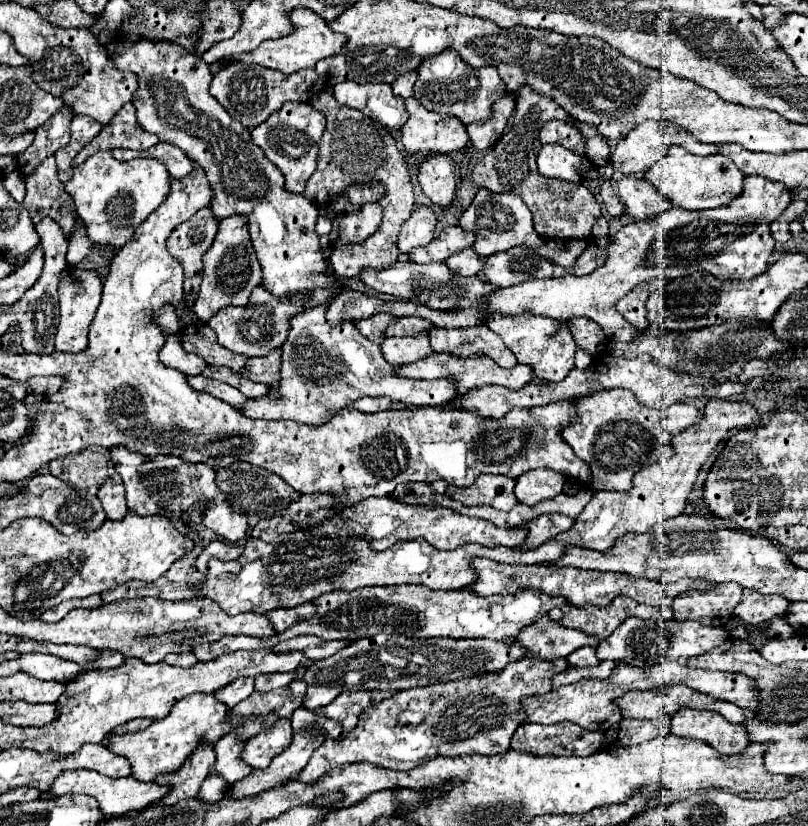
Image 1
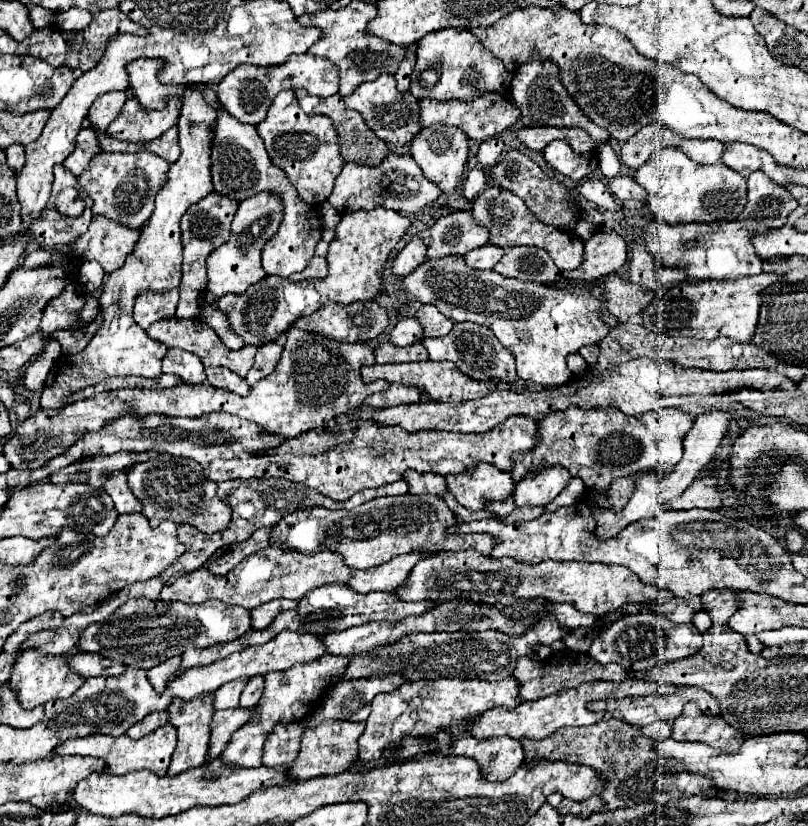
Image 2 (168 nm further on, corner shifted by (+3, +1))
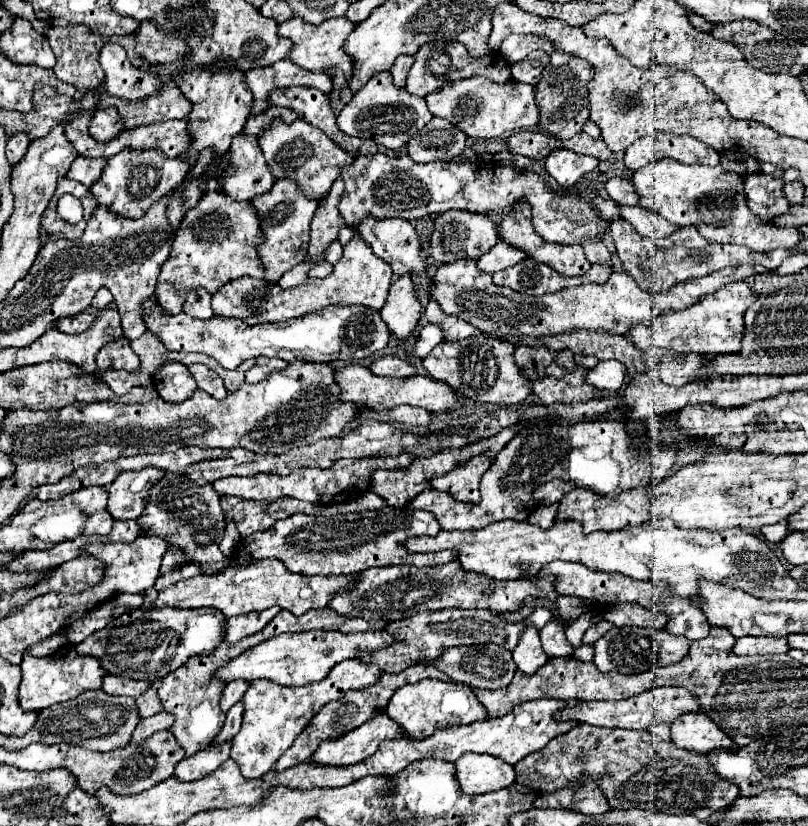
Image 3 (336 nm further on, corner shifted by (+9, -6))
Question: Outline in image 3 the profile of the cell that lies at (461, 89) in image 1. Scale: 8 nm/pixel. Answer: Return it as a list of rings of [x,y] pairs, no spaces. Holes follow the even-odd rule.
[[[448,42],[444,46],[434,46],[434,44],[424,44],[420,46],[420,50],[414,56],[414,64],[408,72],[408,80],[406,80],[406,90],[410,94],[416,94],[420,98],[438,92],[446,82],[456,82],[462,78],[472,78],[472,76],[488,76],[490,80],[498,82],[498,84],[506,84],[510,80],[510,64],[502,58],[502,56],[480,56],[474,58],[466,52],[464,44],[458,42]]]

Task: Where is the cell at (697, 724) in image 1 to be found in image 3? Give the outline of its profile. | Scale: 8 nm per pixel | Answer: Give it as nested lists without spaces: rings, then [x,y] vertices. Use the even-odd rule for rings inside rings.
[[[688,712],[688,714],[682,714],[682,718],[674,720],[672,740],[676,746],[684,750],[694,750],[702,754],[708,754],[718,748],[730,751],[739,748],[704,712],[698,712],[698,714]]]

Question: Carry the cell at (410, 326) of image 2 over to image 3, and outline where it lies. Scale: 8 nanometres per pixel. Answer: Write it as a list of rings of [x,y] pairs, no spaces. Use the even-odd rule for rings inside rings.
[[[426,324],[422,330],[420,330],[420,334],[418,334],[418,338],[416,338],[416,342],[414,342],[414,354],[418,356],[418,358],[424,358],[436,344],[440,344],[444,340],[444,336],[442,336],[442,330],[438,328],[438,326],[434,326],[434,324]]]

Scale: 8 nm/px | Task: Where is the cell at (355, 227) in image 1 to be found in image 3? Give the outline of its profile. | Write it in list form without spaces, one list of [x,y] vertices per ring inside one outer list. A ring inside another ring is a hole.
[[[354,232],[354,238],[344,246],[344,256],[334,264],[332,274],[326,278],[308,278],[304,284],[282,290],[278,284],[268,284],[258,278],[238,278],[230,284],[224,284],[214,296],[212,296],[212,308],[216,316],[226,318],[240,318],[244,322],[256,324],[256,322],[286,322],[292,318],[300,318],[304,314],[316,312],[324,306],[336,304],[336,306],[350,306],[350,304],[362,304],[374,310],[380,310],[386,302],[386,294],[390,288],[392,268],[382,258],[374,256],[370,252],[370,246]]]

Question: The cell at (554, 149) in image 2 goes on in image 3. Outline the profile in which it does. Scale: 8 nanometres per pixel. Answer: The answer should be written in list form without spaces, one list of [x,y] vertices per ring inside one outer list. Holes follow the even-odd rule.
[[[554,150],[546,158],[546,172],[562,186],[574,186],[584,174],[592,172],[598,166],[598,160],[594,156],[576,154],[570,150]]]

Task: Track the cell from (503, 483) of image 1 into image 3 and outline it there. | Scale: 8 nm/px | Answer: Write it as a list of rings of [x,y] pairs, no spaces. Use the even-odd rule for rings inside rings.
[[[474,456],[470,464],[462,464],[462,468],[450,470],[446,476],[434,480],[432,488],[448,492],[454,500],[460,502],[480,502],[480,478],[490,468],[490,460],[486,456]]]

